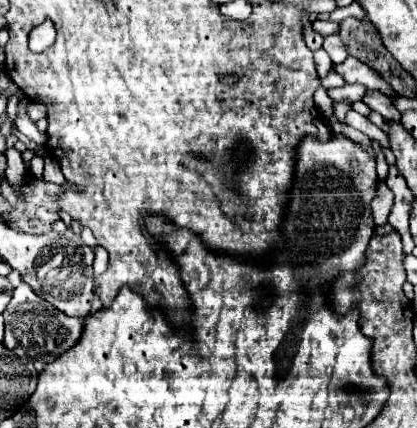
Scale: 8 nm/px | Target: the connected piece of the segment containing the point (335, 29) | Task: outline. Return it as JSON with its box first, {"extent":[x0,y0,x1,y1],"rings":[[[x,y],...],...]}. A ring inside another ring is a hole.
{"extent":[313,21,339,37],"rings":[[[315,21],[315,23],[313,23],[313,29],[315,29],[317,33],[321,33],[323,37],[333,35],[333,33],[339,33],[339,25],[337,25],[337,23],[331,23],[331,21]]]}

